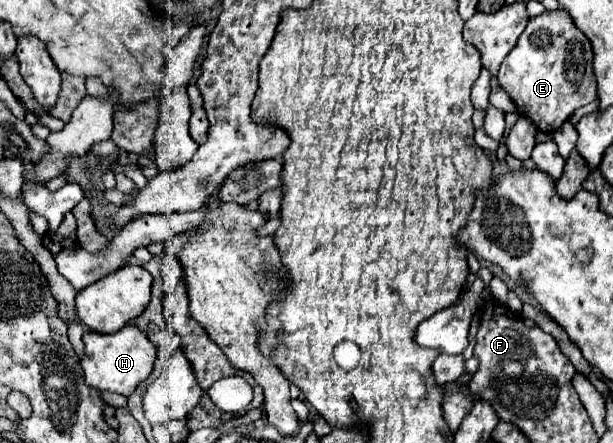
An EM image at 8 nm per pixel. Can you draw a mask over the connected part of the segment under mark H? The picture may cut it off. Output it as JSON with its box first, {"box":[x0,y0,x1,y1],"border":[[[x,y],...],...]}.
{"box":[80,324,156,396],"border":[[[128,324],[114,334],[98,334],[98,332],[84,334],[84,358],[80,360],[80,366],[84,370],[86,386],[90,388],[130,396],[150,376],[154,360],[156,360],[156,348],[150,344],[146,334],[140,332],[136,326]]]}

